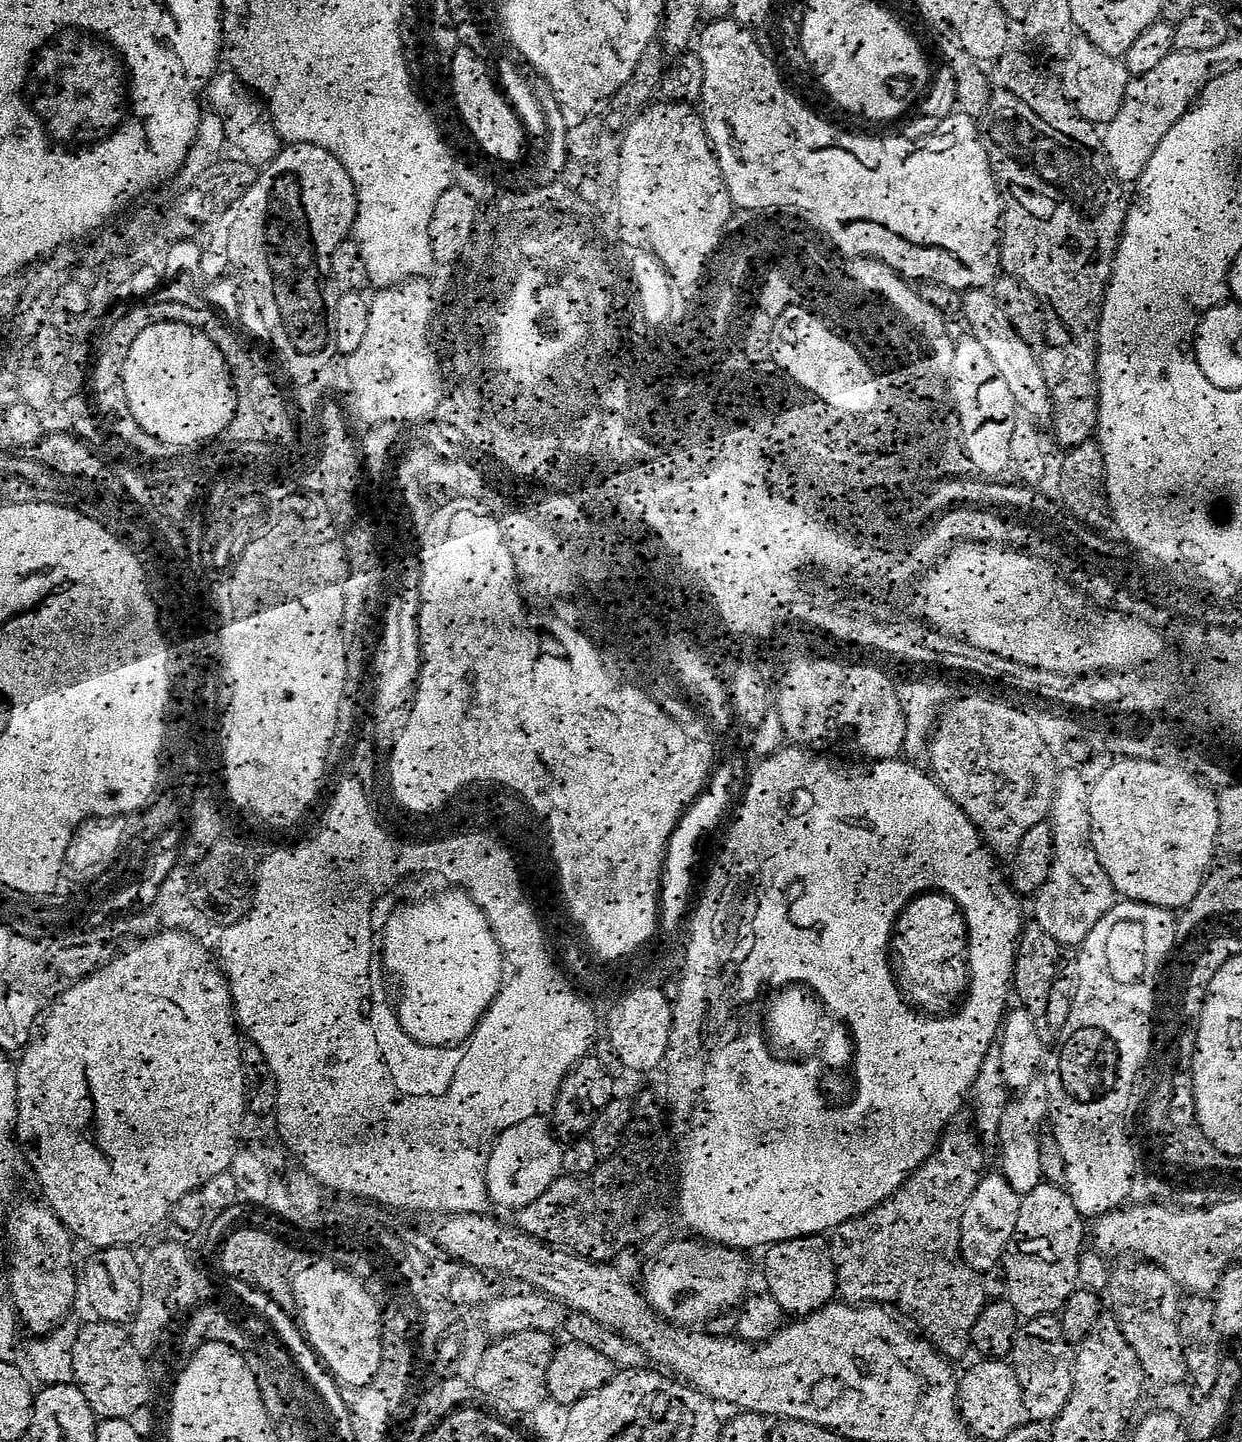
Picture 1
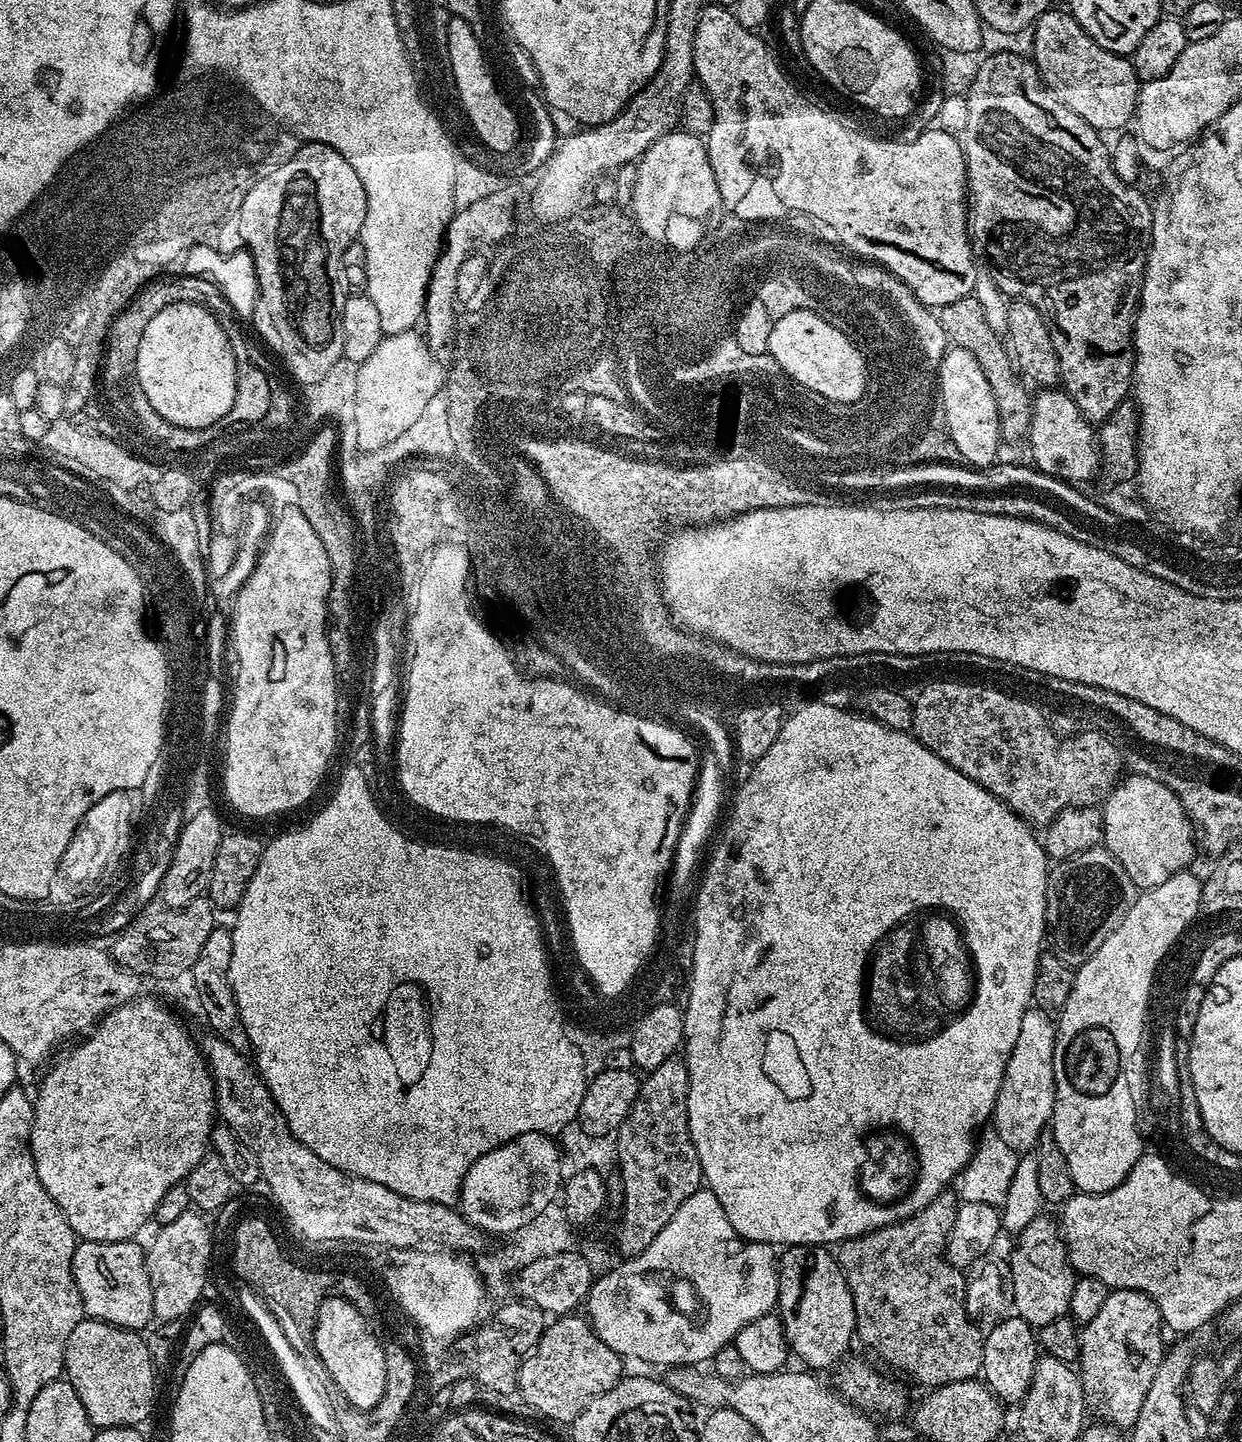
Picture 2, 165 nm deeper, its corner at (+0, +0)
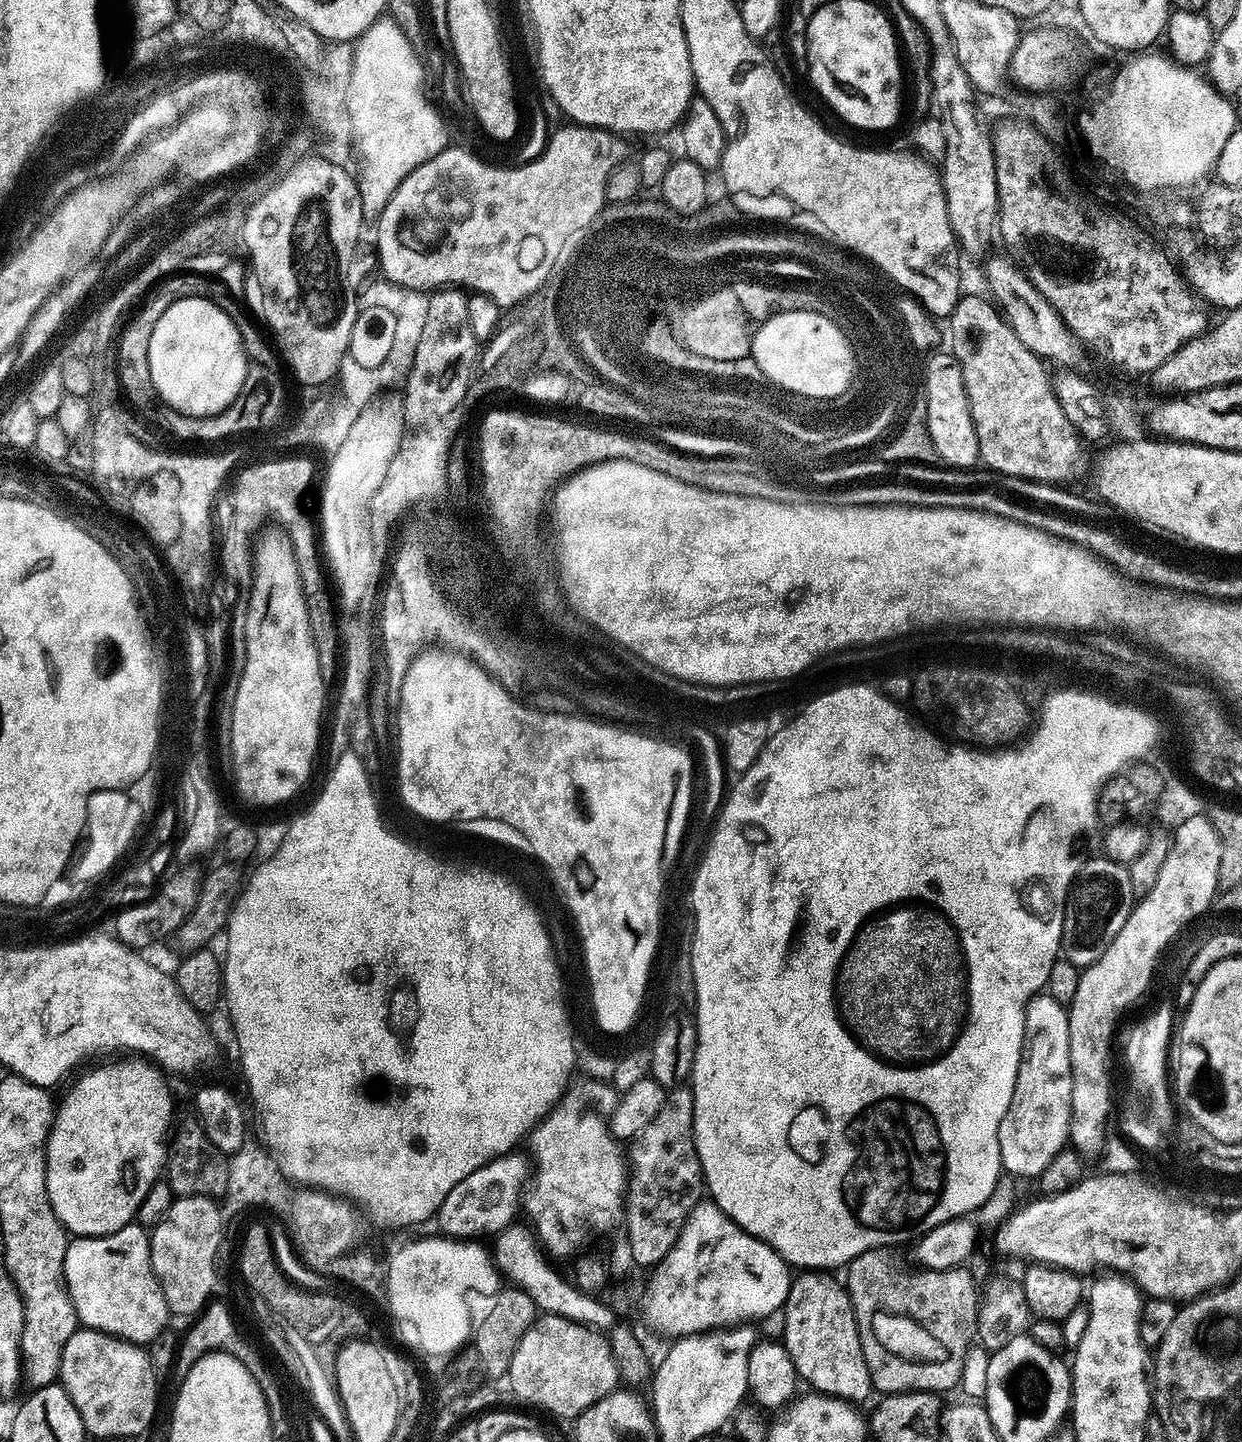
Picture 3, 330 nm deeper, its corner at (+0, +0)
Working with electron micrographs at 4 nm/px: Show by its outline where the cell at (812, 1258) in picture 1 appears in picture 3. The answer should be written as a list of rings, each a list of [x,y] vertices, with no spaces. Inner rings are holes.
[[[804,1270],[793,1279],[782,1309],[782,1343],[794,1362],[797,1377],[812,1387],[809,1389],[857,1402],[866,1399],[868,1392],[873,1391],[872,1379],[862,1354],[856,1315],[847,1287],[832,1276],[835,1275],[824,1270]]]

